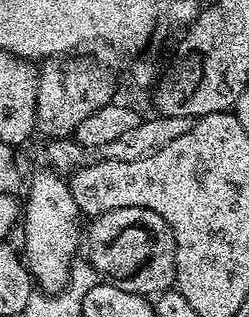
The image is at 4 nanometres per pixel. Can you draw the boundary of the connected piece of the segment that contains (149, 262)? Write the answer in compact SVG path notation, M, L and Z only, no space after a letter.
M124 207L96 216L87 227L87 260L100 276L127 293L157 297L177 283L177 246L173 229L151 209Z

